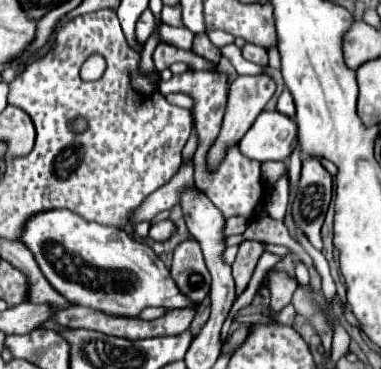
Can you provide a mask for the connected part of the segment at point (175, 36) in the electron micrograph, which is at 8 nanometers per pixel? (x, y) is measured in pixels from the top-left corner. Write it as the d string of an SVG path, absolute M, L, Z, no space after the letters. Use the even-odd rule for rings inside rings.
M162 25L160 27L160 37L164 43L176 45L180 49L190 49L192 47L192 39L194 33L186 27L170 27L170 25Z

